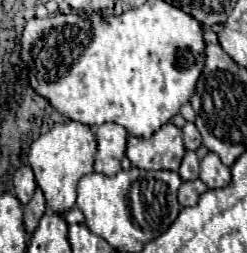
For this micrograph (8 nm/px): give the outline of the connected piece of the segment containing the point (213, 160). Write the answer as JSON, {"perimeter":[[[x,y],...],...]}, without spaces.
{"perimeter":[[[209,152],[201,160],[199,178],[207,184],[207,188],[225,188],[231,182],[231,168],[225,166],[217,154]]]}

